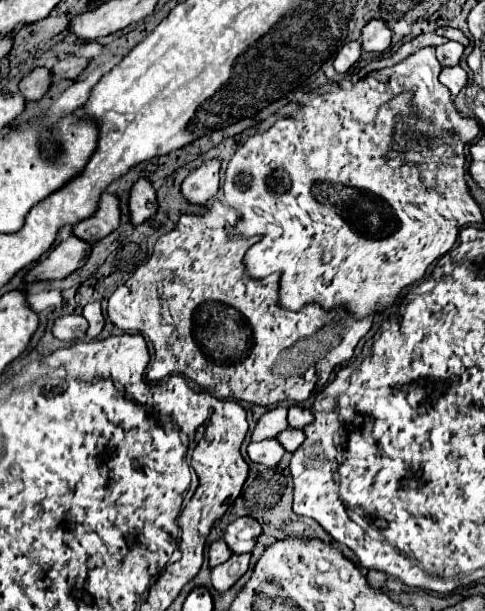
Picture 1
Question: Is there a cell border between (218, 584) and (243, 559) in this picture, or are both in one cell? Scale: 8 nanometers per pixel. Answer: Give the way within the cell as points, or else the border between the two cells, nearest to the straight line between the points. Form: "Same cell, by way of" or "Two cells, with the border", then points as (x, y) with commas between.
Same cell, by way of (228, 580), (241, 571)

